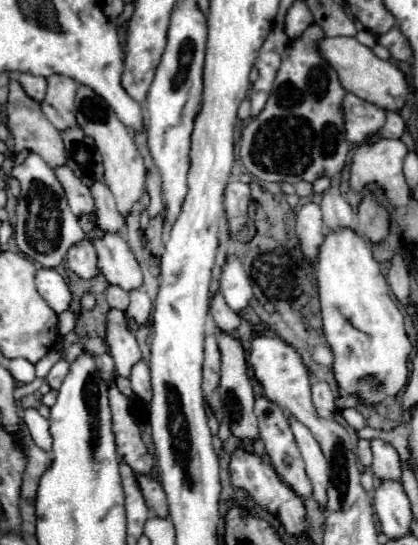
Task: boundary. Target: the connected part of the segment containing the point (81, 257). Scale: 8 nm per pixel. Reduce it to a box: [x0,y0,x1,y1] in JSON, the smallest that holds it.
[66,240,100,279]

